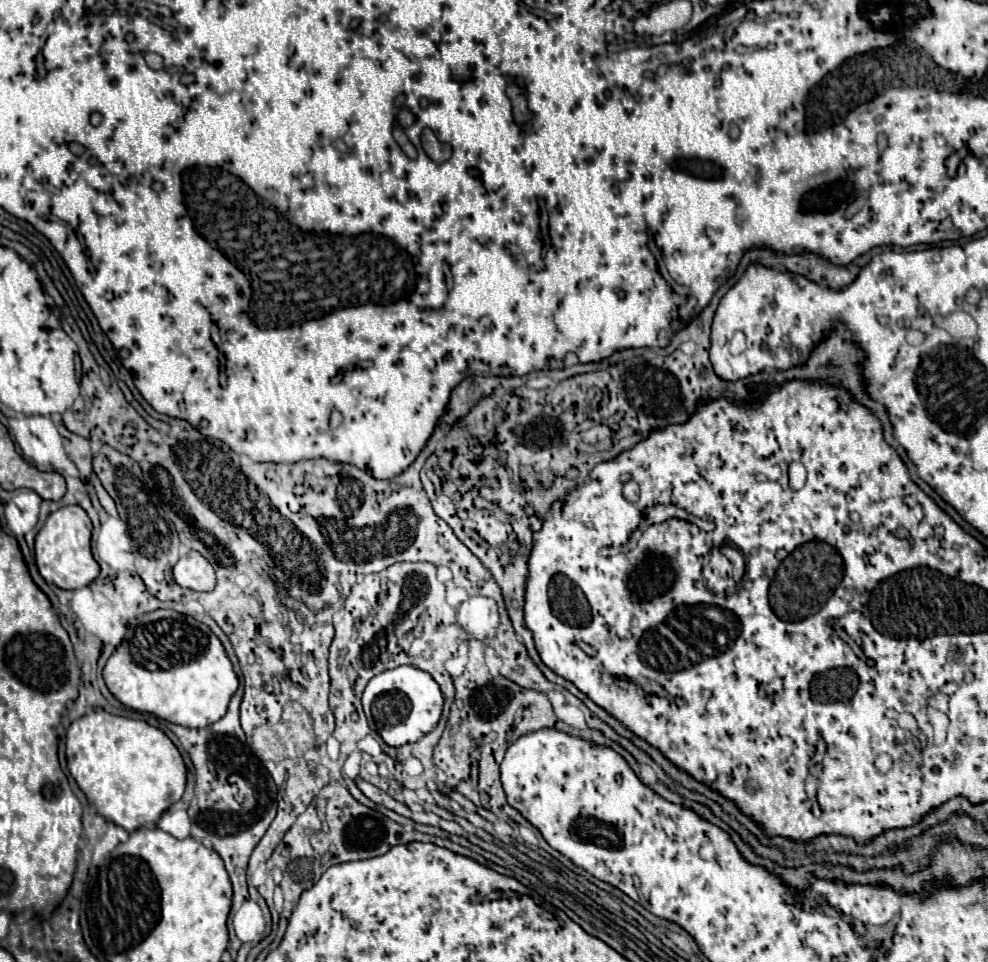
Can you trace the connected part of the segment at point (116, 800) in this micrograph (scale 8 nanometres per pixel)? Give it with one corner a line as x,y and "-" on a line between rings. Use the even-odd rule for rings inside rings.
108,712
84,714
70,724
66,732
66,764
72,778
86,794
88,802
98,810
98,814
116,826
122,826
126,832
154,824
174,802
182,798
186,787
184,760
178,748
162,730
150,726
144,720
132,720

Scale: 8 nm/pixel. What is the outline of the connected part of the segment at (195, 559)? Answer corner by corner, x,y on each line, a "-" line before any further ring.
188,550
174,566
174,580
190,590
212,590
216,586
214,568
210,562
196,550

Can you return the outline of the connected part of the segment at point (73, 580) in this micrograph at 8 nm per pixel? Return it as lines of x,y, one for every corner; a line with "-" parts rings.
64,506
52,512
44,522
44,526
40,528
34,548
36,566
42,578
48,584
54,584
64,590
78,590
88,586
100,572
96,560
92,558
90,538
92,538
92,522
80,506

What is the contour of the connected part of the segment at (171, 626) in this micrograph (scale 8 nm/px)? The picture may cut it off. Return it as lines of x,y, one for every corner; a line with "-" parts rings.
154,610
128,624
122,644
104,666
104,682
124,706
138,712
150,712
186,728
206,728
218,722
226,714
228,702
238,688
238,676
216,634
206,624
174,610

